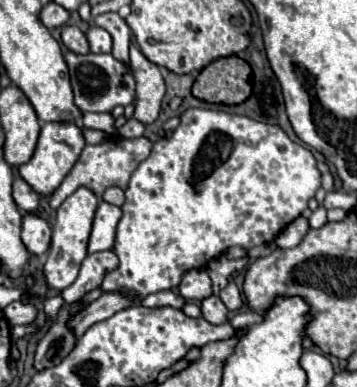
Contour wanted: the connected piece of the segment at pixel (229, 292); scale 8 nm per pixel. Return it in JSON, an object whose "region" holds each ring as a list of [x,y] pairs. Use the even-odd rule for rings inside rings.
{"region":[[[230,282],[230,284],[220,292],[220,298],[222,298],[222,302],[226,304],[226,308],[228,308],[230,312],[236,312],[236,310],[242,308],[242,296],[240,296],[240,292],[238,292],[238,288],[236,288],[234,282]]]}

